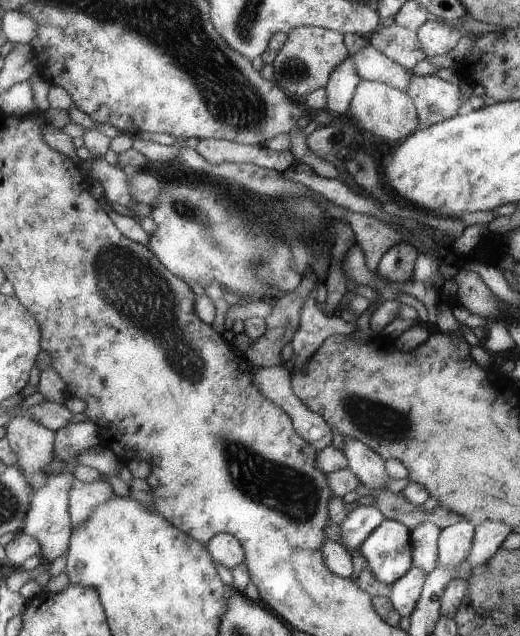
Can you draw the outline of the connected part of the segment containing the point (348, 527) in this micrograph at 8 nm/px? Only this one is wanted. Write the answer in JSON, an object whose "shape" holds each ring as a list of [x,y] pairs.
{"shape":[[[361,505],[348,513],[342,522],[342,542],[349,550],[355,550],[385,522],[386,516],[379,507]]]}

